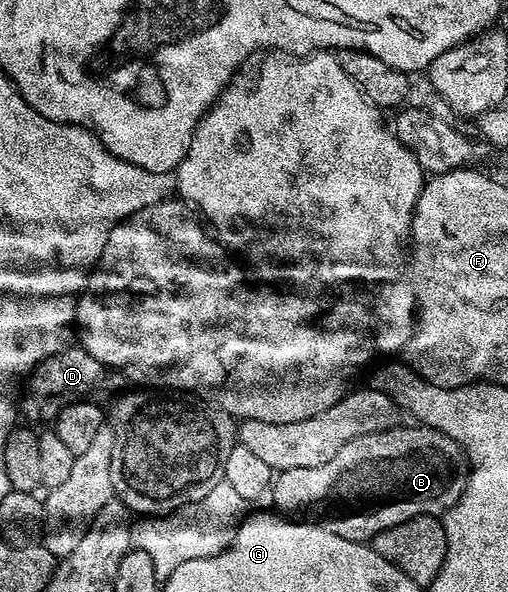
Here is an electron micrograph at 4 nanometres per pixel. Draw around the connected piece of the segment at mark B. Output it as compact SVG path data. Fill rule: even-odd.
M398 426L375 434L363 434L363 438L347 442L347 446L343 446L343 450L339 450L331 462L323 462L323 466L303 466L303 470L277 472L271 485L273 504L278 508L274 509L325 528L339 538L358 542L372 541L383 530L391 530L391 526L399 526L421 516L444 517L445 512L459 502L469 481L465 452L459 442L447 438L447 434L439 430L412 427Z

